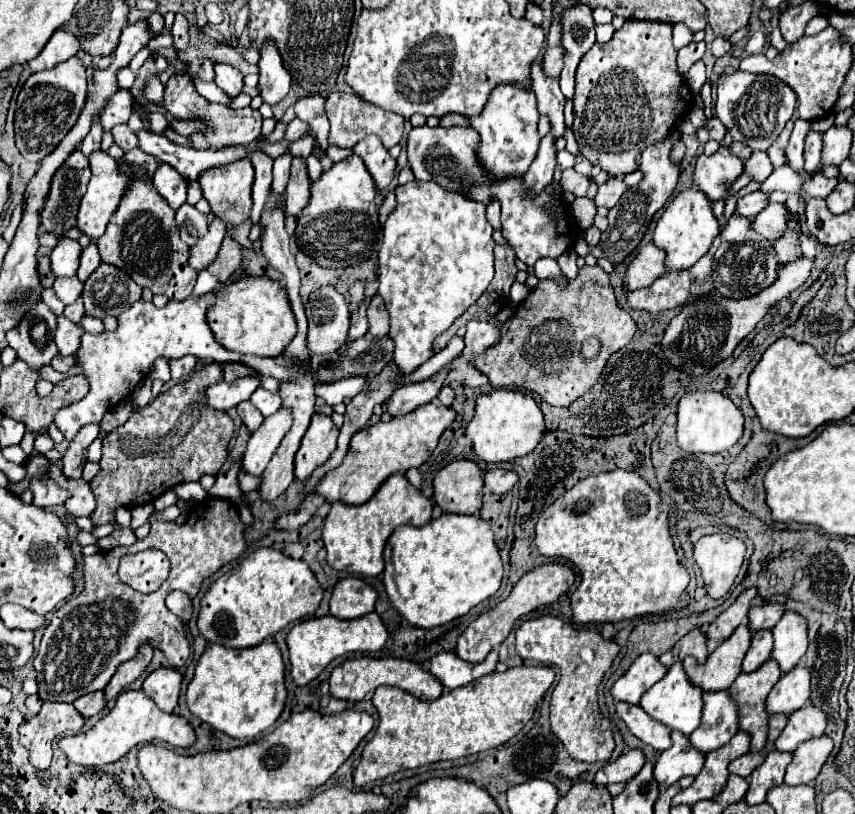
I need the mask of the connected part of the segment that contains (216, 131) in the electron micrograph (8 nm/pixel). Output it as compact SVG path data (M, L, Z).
M193 59L191 63L185 65L183 71L177 71L165 87L165 99L163 99L163 109L167 115L183 119L183 121L199 121L203 123L203 129L189 135L191 139L191 147L197 151L205 151L205 149L223 149L227 145L239 145L239 143L247 143L247 141L255 141L261 135L261 113L245 107L245 109L229 109L217 103L209 103L203 95L197 93L195 89L195 79L201 81L213 81L215 79L215 71L213 71L213 61L209 59Z

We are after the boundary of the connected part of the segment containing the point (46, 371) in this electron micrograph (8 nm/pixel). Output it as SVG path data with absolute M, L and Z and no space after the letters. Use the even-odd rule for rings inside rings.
M45 365L45 367L41 367L39 375L41 375L41 379L45 379L45 381L51 381L53 385L57 385L59 381L63 381L63 379L65 379L65 375L63 375L63 373L57 373L57 371L55 371L51 365Z

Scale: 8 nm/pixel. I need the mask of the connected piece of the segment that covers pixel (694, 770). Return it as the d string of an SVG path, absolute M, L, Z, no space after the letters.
M671 733L673 747L659 753L653 769L653 779L659 785L673 785L681 777L695 777L705 761L705 755L697 749L691 749L691 743L681 733Z

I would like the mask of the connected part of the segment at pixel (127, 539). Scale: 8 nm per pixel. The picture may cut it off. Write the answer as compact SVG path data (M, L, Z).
M117 527L111 535L99 539L97 547L99 549L111 549L111 547L117 547L117 545L133 545L135 541L137 539L135 539L133 529L121 529L121 527Z

